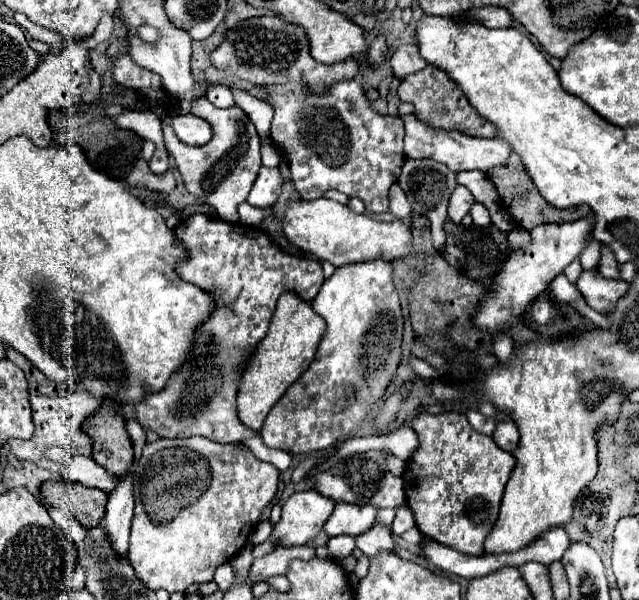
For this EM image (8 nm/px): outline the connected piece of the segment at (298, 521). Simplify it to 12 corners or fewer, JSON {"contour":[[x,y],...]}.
{"contour":[[315,490],[295,492],[253,558],[273,542],[307,544],[321,532],[335,502]]}

